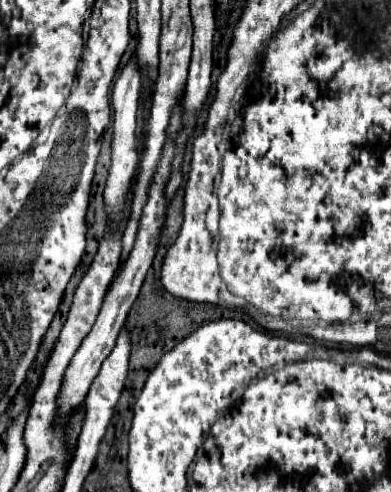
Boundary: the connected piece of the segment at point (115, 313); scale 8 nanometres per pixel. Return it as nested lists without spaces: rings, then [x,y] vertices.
[[[179,101],[177,111],[173,113],[171,125],[169,125],[169,129],[167,129],[167,143],[165,143],[165,149],[163,149],[163,157],[161,157],[161,161],[159,161],[159,165],[157,165],[157,173],[155,173],[153,183],[151,183],[151,187],[149,187],[149,201],[147,201],[145,211],[143,211],[143,217],[141,217],[141,225],[139,225],[139,233],[137,233],[135,247],[133,247],[129,259],[125,261],[125,265],[123,265],[119,277],[117,277],[117,279],[113,281],[113,285],[109,287],[109,291],[107,291],[107,295],[105,295],[105,301],[103,301],[103,307],[101,307],[101,313],[99,313],[99,317],[97,317],[93,329],[91,329],[89,335],[83,339],[81,347],[77,349],[77,353],[73,355],[73,359],[71,359],[67,371],[65,371],[65,379],[63,379],[61,391],[59,391],[59,395],[57,395],[57,413],[59,413],[59,417],[57,417],[57,427],[59,427],[61,423],[65,423],[65,419],[69,417],[69,413],[71,413],[79,403],[85,401],[85,395],[87,395],[87,391],[89,391],[93,379],[97,377],[97,371],[99,371],[101,363],[107,359],[109,351],[115,347],[115,339],[117,339],[117,335],[119,335],[119,331],[121,331],[121,325],[123,325],[123,321],[127,319],[127,313],[129,313],[131,305],[135,303],[135,299],[137,299],[137,295],[139,295],[139,289],[141,289],[141,285],[143,285],[145,273],[147,273],[147,269],[149,269],[151,263],[153,263],[155,249],[157,249],[155,237],[157,237],[157,233],[159,233],[161,227],[163,227],[161,223],[165,221],[165,209],[167,209],[167,207],[165,207],[163,189],[165,189],[165,183],[167,183],[167,179],[169,179],[169,175],[171,175],[173,137],[177,135],[177,127],[179,127],[179,123],[181,123],[181,111],[183,111],[183,109],[181,109],[181,101]]]

